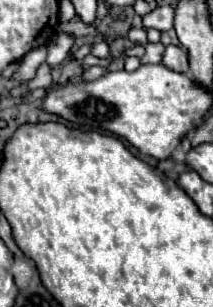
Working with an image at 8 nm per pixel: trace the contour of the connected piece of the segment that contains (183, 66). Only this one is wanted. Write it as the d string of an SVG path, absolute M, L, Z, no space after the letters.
M167 45L165 55L163 55L163 65L167 65L173 71L189 75L189 57L185 55L185 49L177 45Z

